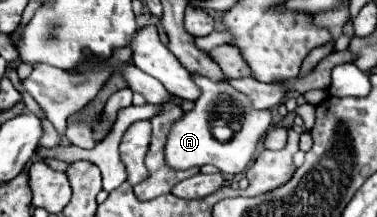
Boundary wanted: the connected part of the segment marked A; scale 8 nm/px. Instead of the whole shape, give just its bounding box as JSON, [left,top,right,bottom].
[163,74,271,174]

